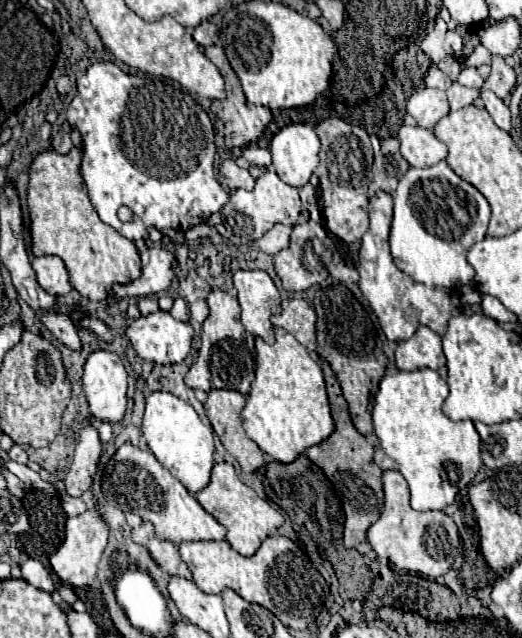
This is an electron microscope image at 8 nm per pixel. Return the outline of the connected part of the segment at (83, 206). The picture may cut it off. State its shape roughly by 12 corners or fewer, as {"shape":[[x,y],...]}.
{"shape":[[81,148],[29,170],[33,254],[59,256],[101,302],[141,276],[137,246],[101,222]]}

